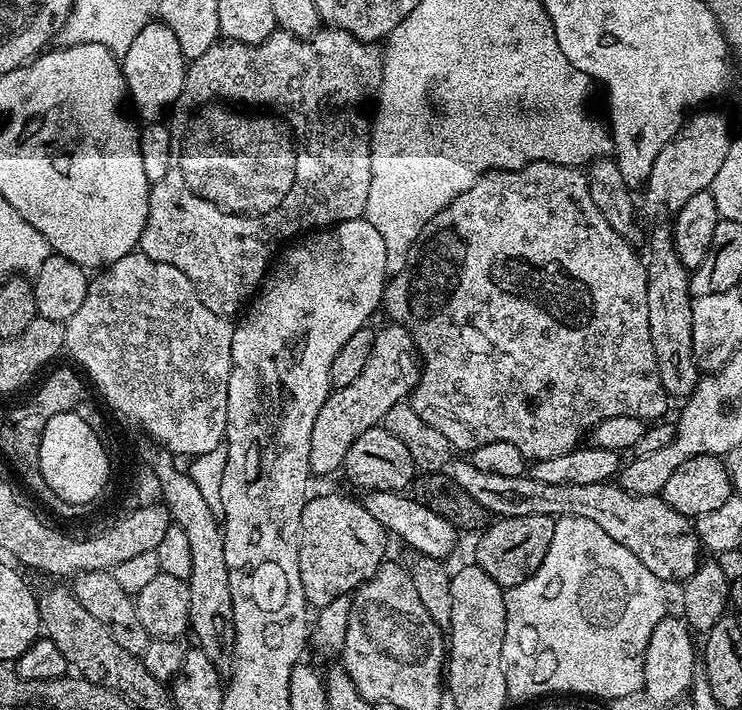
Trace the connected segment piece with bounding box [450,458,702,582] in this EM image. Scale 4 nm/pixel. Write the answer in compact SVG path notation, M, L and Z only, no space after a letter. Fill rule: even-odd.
M456 458L451 461L452 481L458 486L462 486L462 490L466 490L466 494L470 494L470 498L474 498L480 505L486 506L486 510L493 517L538 514L553 518L562 516L586 518L590 522L602 526L602 530L606 530L606 534L610 534L610 538L614 538L614 542L626 546L626 550L630 550L630 554L634 554L634 558L638 558L642 562L642 566L646 566L646 570L650 570L650 574L654 574L665 582L671 582L671 580L682 582L686 578L690 578L690 574L694 574L697 563L701 559L702 545L700 535L696 533L695 523L689 517L678 514L678 510L674 510L674 506L665 502L663 495L635 496L621 488L616 482L559 484L558 482L538 482L538 478L534 478L531 474L518 478L505 478L503 474L486 474L482 470L478 470L478 466L474 466L471 459L460 459L464 460Z

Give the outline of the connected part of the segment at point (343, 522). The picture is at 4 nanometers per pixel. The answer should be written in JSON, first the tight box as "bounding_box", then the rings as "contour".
{"bounding_box":[298,495,390,609],"contour":[[[313,495],[305,504],[300,515],[300,545],[298,546],[298,570],[302,578],[302,590],[313,609],[325,608],[334,598],[355,593],[360,585],[365,584],[385,563],[388,552],[390,533],[387,528],[364,508],[359,499],[351,500],[348,496]]]}

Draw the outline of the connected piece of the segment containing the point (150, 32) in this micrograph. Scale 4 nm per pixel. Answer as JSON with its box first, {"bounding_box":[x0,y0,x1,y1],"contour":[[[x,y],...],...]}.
{"bounding_box":[121,20,187,120],"contour":[[[155,20],[142,28],[134,38],[133,45],[121,59],[125,89],[138,106],[143,119],[152,120],[161,116],[162,110],[169,109],[179,100],[187,72],[187,61],[181,52],[178,38],[161,20]]]}

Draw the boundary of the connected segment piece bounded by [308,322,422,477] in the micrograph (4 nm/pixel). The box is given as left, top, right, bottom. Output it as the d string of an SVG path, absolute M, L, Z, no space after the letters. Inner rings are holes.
M395 322L385 325L384 329L381 327L376 333L374 350L362 374L358 374L358 378L354 378L350 386L342 386L329 392L322 410L318 410L318 416L314 418L308 459L313 477L328 476L331 472L339 473L346 458L346 450L354 446L354 438L377 427L383 421L386 410L411 397L416 383L420 380L422 365L412 335Z

